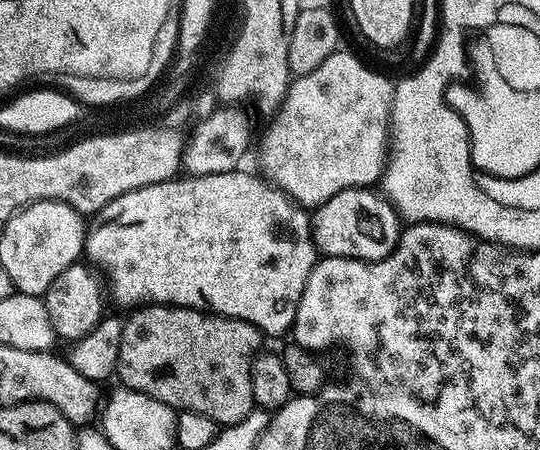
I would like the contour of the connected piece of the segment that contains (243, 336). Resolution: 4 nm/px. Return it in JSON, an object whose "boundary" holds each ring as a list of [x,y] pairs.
{"boundary":[[[143,305],[133,312],[134,315],[122,324],[122,336],[120,337],[120,353],[118,354],[117,378],[121,386],[131,387],[133,391],[148,393],[148,397],[156,397],[156,401],[164,401],[164,405],[173,407],[175,411],[191,411],[192,413],[204,413],[204,417],[212,417],[219,425],[239,423],[248,417],[248,413],[255,410],[252,397],[252,367],[254,358],[263,350],[264,336],[256,325],[252,325],[243,319],[229,319],[226,315],[216,315],[206,311],[196,311],[193,307],[171,307],[169,305]]]}

